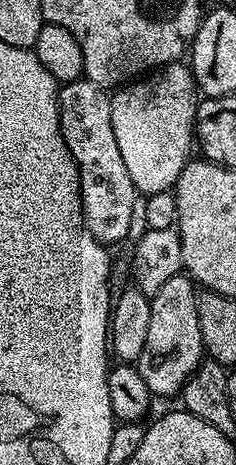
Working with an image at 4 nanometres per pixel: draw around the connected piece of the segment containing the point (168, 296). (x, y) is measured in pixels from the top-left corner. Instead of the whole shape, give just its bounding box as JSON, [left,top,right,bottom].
[134,275,205,398]

